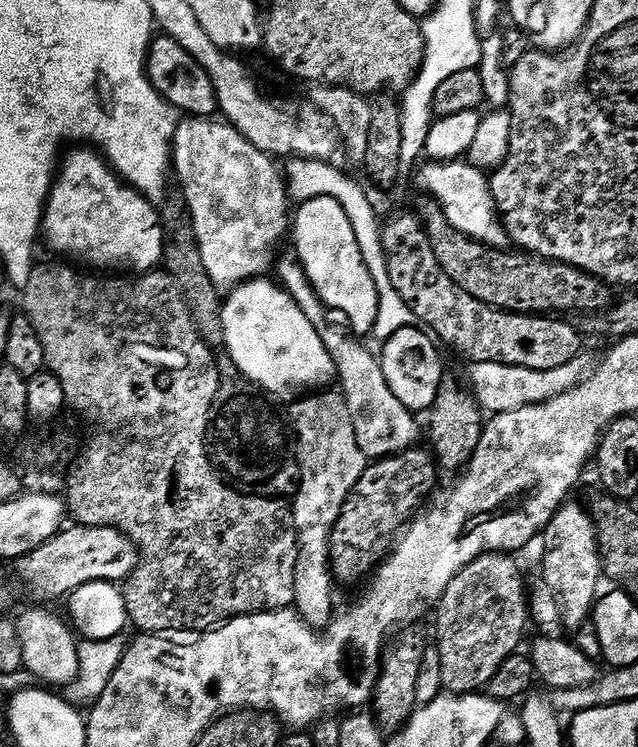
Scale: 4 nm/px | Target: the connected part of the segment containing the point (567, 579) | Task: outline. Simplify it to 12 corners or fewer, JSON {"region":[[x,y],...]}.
{"region":[[565,502],[544,528],[542,580],[562,624],[589,623],[604,561],[593,513]]}

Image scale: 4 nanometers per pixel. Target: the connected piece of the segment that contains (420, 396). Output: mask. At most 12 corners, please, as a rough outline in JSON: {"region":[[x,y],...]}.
{"region":[[406,326],[380,356],[392,392],[429,411],[446,380],[439,343]]}

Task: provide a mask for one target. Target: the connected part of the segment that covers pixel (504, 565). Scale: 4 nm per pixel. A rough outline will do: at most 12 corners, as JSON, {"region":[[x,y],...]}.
{"region":[[506,552],[446,586],[435,647],[448,694],[517,655],[530,588]]}

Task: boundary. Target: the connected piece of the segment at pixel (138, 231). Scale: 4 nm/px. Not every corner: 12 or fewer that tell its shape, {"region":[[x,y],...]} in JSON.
{"region":[[88,146],[63,157],[50,247],[153,271],[166,235],[145,193]]}

